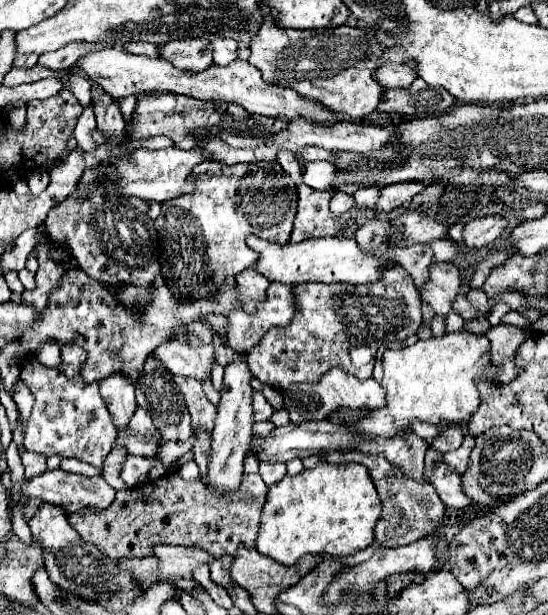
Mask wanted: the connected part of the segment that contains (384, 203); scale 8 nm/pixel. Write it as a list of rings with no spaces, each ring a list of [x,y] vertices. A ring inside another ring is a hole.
[[[405,182],[399,186],[387,186],[379,190],[379,200],[373,208],[373,214],[377,212],[389,212],[393,208],[403,206],[407,200],[411,200],[415,194],[419,194],[425,186],[415,186],[415,182]]]

